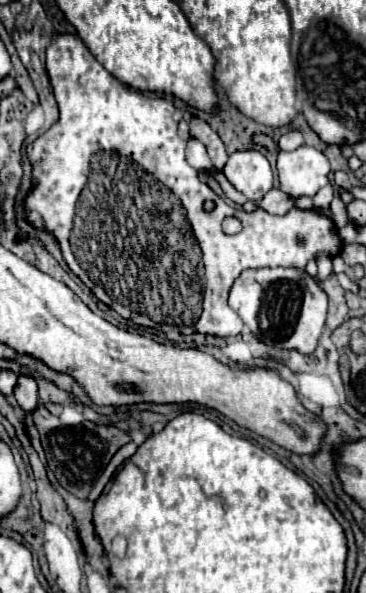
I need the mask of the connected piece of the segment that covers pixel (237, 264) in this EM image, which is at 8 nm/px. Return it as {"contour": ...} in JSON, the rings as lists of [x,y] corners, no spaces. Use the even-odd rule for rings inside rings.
{"contour":[[[59,35],[47,47],[47,73],[55,91],[55,99],[59,103],[61,117],[47,133],[43,133],[37,141],[29,145],[29,159],[33,165],[33,189],[25,199],[27,219],[35,227],[51,231],[61,245],[63,259],[67,261],[69,269],[93,293],[95,285],[101,283],[111,301],[117,301],[129,311],[129,319],[133,323],[149,327],[151,319],[157,325],[173,325],[183,335],[195,331],[211,333],[217,337],[239,335],[243,329],[243,321],[227,305],[227,297],[233,281],[241,275],[241,271],[261,267],[305,269],[307,261],[315,259],[319,251],[325,251],[329,255],[341,251],[343,243],[337,229],[327,217],[319,215],[317,211],[293,209],[291,213],[277,217],[265,213],[263,209],[257,209],[253,213],[231,209],[221,197],[213,193],[213,189],[207,187],[207,183],[201,181],[199,171],[195,171],[187,163],[185,143],[177,135],[177,123],[173,121],[173,103],[163,97],[141,95],[139,91],[117,81],[89,53],[89,49],[77,35]],[[205,201],[213,201],[215,209],[207,211],[203,207]],[[225,217],[239,217],[243,229],[235,235],[225,235],[221,229]],[[297,237],[303,239],[301,245],[297,243]]]}

